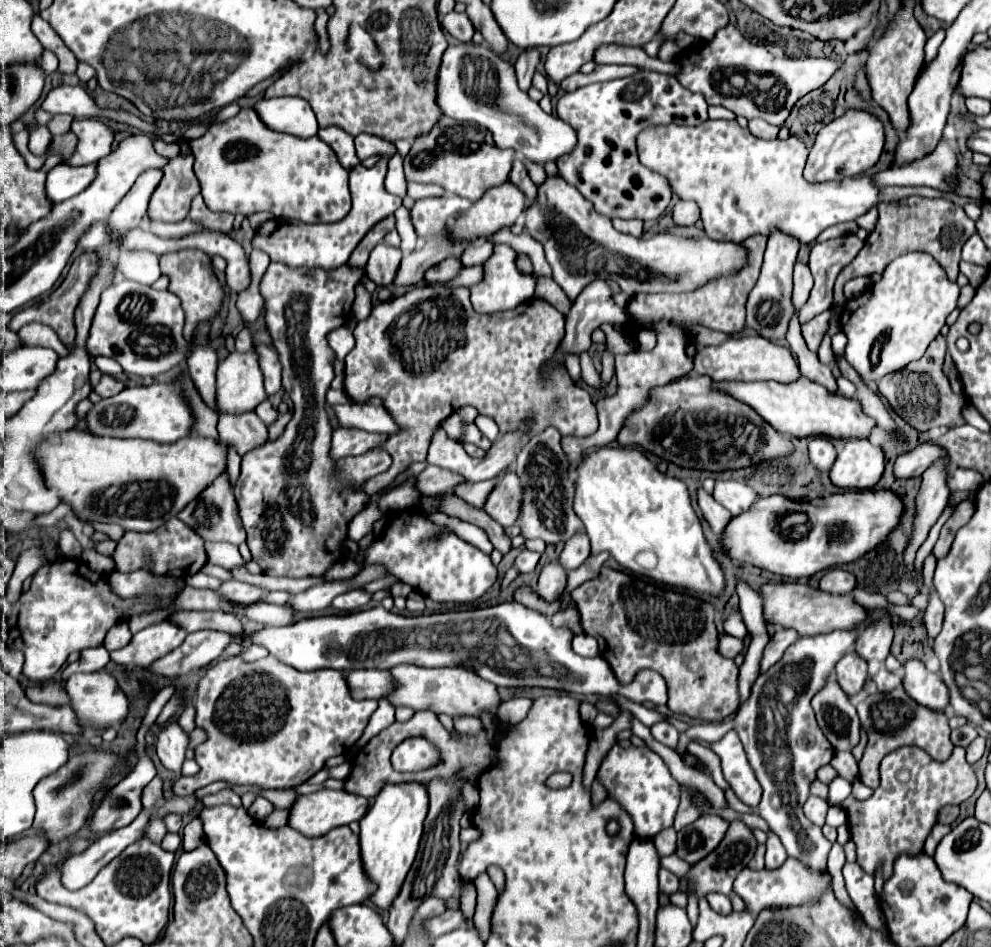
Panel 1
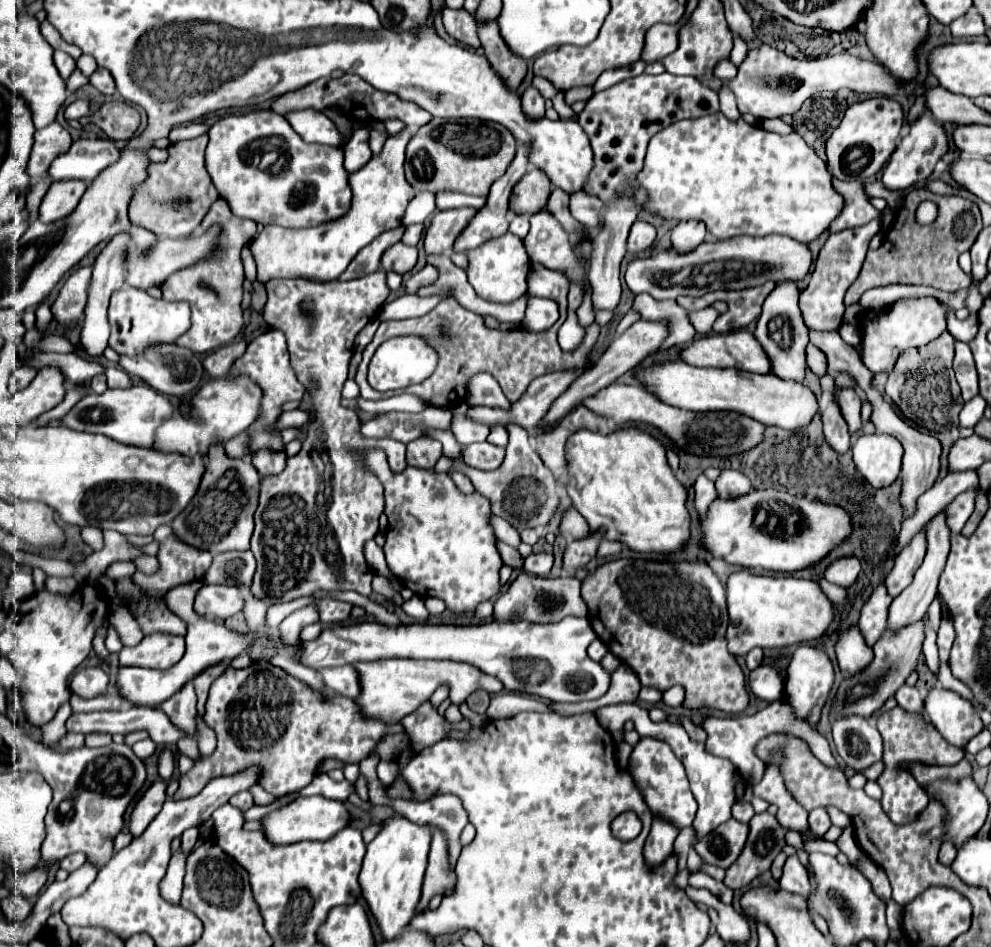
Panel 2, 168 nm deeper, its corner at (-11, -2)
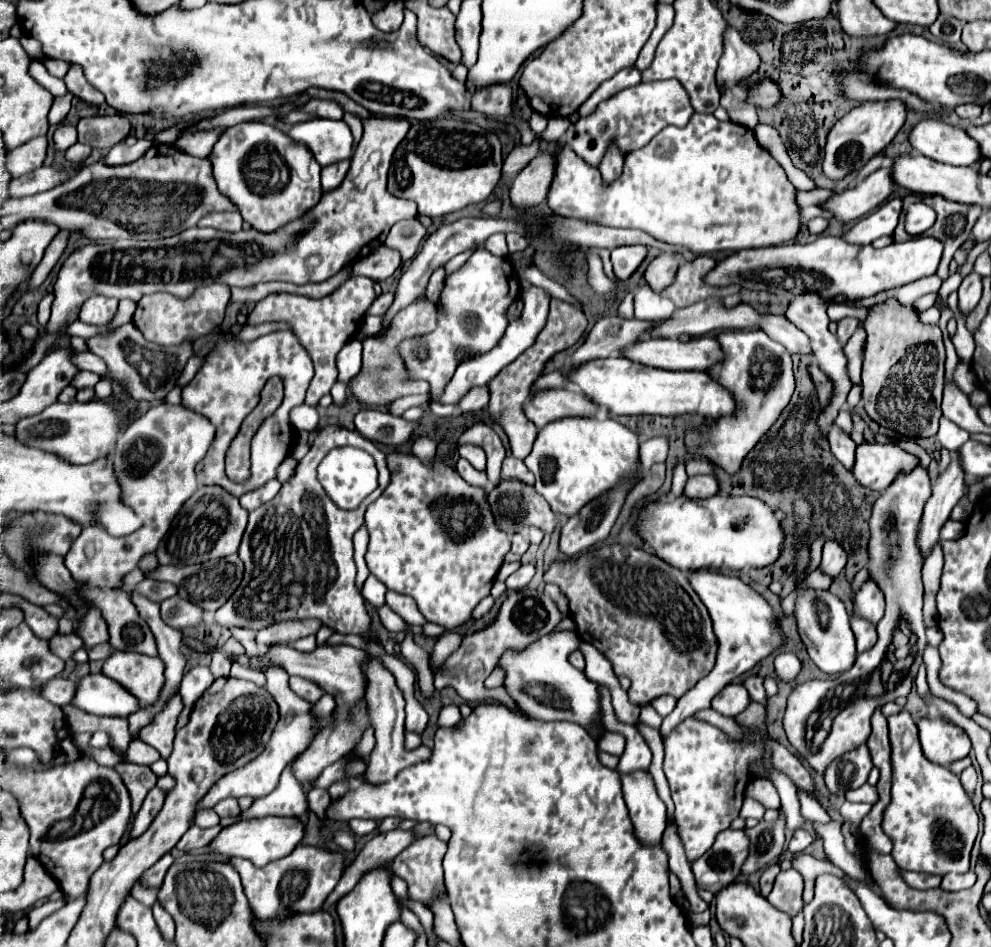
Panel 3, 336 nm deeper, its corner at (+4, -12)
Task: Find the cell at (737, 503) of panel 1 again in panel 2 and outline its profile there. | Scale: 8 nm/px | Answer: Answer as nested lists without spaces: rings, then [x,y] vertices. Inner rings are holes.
[[[723,468],[719,478],[715,480],[715,490],[721,498],[735,498],[741,494],[751,492],[751,482],[745,474],[741,474],[739,470],[731,470],[731,468]]]

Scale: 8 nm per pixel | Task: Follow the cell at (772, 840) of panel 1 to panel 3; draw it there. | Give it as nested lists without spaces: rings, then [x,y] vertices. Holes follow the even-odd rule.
[[[796,870],[780,872],[768,894],[768,902],[790,916],[796,916],[802,910],[802,876]]]

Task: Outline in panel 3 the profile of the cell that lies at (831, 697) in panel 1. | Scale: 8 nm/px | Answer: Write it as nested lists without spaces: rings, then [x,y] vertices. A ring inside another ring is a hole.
[[[860,744],[858,748],[844,752],[840,758],[832,760],[824,772],[824,780],[832,794],[844,794],[846,790],[860,788],[862,784],[866,784],[870,768],[870,752],[866,744]]]

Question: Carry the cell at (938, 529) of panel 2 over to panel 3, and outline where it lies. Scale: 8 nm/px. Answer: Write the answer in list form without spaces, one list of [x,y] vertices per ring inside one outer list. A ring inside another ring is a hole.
[[[954,454],[954,460],[948,466],[948,470],[938,476],[938,484],[932,488],[932,496],[928,504],[924,506],[924,514],[918,526],[916,542],[918,542],[918,550],[924,560],[928,558],[932,548],[940,542],[940,528],[950,518],[952,508],[964,496],[964,488],[966,488],[964,472]]]

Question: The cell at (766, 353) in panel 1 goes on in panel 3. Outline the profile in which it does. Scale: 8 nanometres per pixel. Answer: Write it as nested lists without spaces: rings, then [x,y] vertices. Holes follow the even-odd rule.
[[[650,338],[636,342],[624,350],[624,356],[630,360],[636,360],[640,364],[662,368],[662,370],[700,370],[706,372],[710,366],[724,362],[724,352],[716,338],[692,338],[688,342],[672,340],[672,338]]]

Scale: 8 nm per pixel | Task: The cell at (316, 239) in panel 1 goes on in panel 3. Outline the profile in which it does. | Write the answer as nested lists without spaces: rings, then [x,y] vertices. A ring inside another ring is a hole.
[[[376,116],[364,120],[364,136],[356,148],[344,182],[338,188],[324,192],[320,204],[316,204],[312,212],[306,212],[300,220],[288,224],[288,228],[282,228],[272,236],[262,236],[252,228],[228,234],[214,228],[194,226],[178,236],[164,240],[116,240],[76,248],[62,264],[62,270],[54,284],[56,298],[52,304],[52,316],[46,324],[46,334],[34,342],[32,350],[16,366],[16,370],[28,372],[30,368],[34,368],[56,344],[56,340],[60,336],[66,336],[66,326],[78,320],[80,308],[90,296],[108,296],[116,300],[130,298],[138,302],[142,296],[154,292],[190,296],[198,286],[208,286],[212,282],[252,288],[260,282],[270,280],[284,280],[292,284],[328,280],[330,276],[340,272],[346,262],[364,256],[368,246],[372,246],[372,250],[376,246],[382,246],[390,228],[396,222],[416,216],[416,204],[412,200],[400,200],[386,190],[386,174],[390,168],[392,154],[404,140],[408,128],[410,122],[400,118]],[[376,150],[382,152],[380,180],[368,184],[368,188],[360,192],[354,186],[354,178],[360,174],[368,156]]]

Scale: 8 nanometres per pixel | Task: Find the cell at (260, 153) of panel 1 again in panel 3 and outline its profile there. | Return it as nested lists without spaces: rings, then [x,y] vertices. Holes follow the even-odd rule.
[[[242,122],[226,128],[208,156],[218,190],[238,208],[242,220],[250,228],[264,234],[272,234],[292,220],[298,220],[310,208],[314,208],[324,194],[320,186],[320,164],[312,162],[312,176],[306,182],[300,180],[296,174],[290,174],[290,168],[284,160],[288,144],[288,136],[272,124]],[[282,172],[286,172],[286,180]]]

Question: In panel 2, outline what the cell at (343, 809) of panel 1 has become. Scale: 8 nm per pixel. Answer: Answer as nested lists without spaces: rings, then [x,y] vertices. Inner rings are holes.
[[[309,796],[309,798],[295,798],[287,806],[281,806],[261,820],[261,834],[271,842],[271,844],[295,844],[303,840],[327,840],[333,838],[339,830],[343,830],[349,824],[347,818],[347,808],[343,802],[327,800],[321,796]]]

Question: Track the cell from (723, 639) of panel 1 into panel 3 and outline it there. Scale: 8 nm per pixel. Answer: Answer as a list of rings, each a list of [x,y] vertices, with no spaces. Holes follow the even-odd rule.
[[[748,676],[746,680],[744,680],[744,688],[748,690],[748,694],[752,696],[752,700],[756,700],[756,702],[760,702],[760,704],[766,704],[766,692],[764,692],[764,688],[762,688],[762,678],[760,676]]]

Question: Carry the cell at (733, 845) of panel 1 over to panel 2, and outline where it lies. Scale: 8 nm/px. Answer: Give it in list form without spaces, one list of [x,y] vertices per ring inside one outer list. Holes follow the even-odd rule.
[[[769,812],[755,814],[749,820],[749,838],[739,860],[727,868],[725,884],[731,890],[747,886],[753,878],[767,872],[775,856],[785,846],[785,828],[779,826],[777,818]]]

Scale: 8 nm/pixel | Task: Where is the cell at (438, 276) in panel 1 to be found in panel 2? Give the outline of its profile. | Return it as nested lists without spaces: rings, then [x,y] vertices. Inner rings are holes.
[[[427,264],[423,270],[419,270],[417,274],[413,274],[407,282],[405,282],[405,294],[417,294],[417,290],[421,286],[429,286],[437,280],[437,268]]]

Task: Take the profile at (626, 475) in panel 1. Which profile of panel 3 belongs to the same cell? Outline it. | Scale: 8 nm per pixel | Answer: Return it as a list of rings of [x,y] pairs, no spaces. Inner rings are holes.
[[[564,418],[538,430],[532,454],[526,458],[536,476],[536,490],[554,512],[576,516],[584,504],[618,488],[620,482],[638,484],[644,478],[638,436],[612,418]]]

